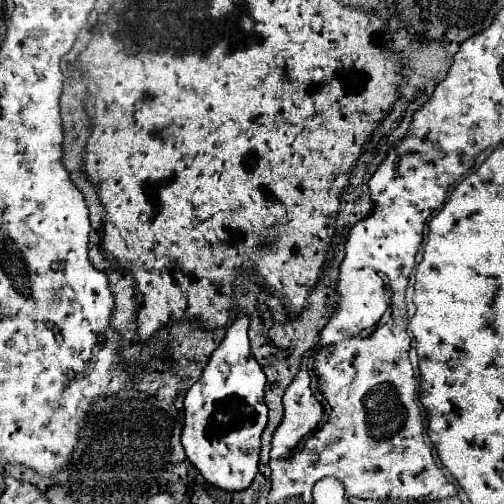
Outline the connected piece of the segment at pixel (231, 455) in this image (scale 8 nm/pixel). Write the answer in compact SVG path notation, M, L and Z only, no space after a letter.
M239 314L227 328L223 342L215 348L201 378L185 396L185 426L181 432L187 458L203 478L221 490L245 490L259 462L261 434L267 426L265 374L249 350L249 318Z

